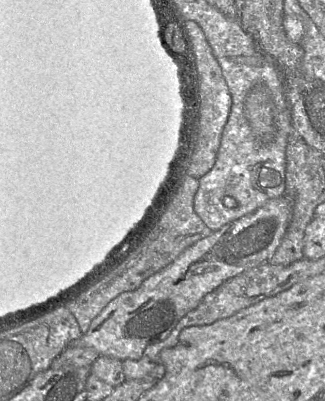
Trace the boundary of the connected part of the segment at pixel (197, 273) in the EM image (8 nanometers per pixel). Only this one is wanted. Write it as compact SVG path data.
M286 196L270 199L254 212L244 215L187 248L174 262L146 279L137 289L124 292L110 301L90 323L85 334L67 347L90 348L99 356L120 361L139 360L146 347L165 340L181 318L194 310L205 295L224 281L267 262L280 245L292 215L292 202Z

